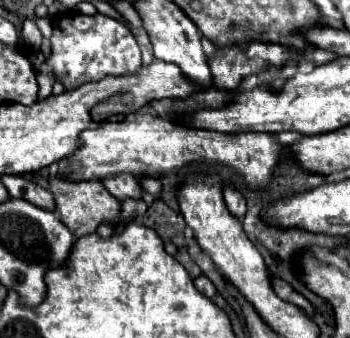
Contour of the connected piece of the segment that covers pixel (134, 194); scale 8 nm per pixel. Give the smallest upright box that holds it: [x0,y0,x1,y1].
[104,176,144,202]

